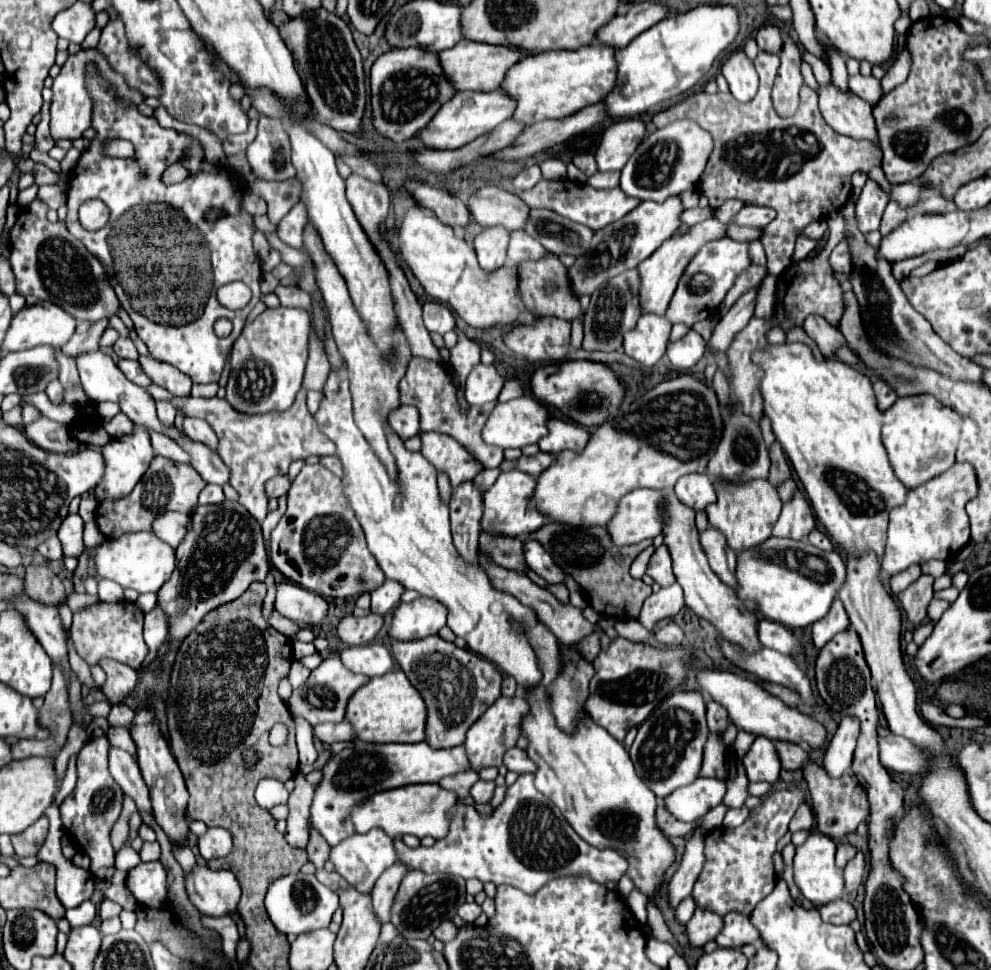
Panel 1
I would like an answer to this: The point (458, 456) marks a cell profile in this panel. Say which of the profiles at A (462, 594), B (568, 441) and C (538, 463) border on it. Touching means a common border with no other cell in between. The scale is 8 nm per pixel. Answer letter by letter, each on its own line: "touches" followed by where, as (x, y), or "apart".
A: touches (428, 461)
B: apart
C: apart

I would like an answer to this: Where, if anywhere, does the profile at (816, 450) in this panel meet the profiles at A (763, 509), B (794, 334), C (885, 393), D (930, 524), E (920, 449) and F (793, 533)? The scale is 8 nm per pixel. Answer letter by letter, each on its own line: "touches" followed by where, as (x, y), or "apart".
A: apart
B: touches (808, 347)
C: touches (875, 398)
D: touches (888, 524)
E: touches (887, 455)
F: touches (812, 509)

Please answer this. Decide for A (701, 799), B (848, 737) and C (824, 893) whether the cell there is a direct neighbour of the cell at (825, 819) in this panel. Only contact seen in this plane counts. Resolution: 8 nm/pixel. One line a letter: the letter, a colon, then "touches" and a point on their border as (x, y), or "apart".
A: apart
B: touches (836, 777)
C: touches (826, 834)

